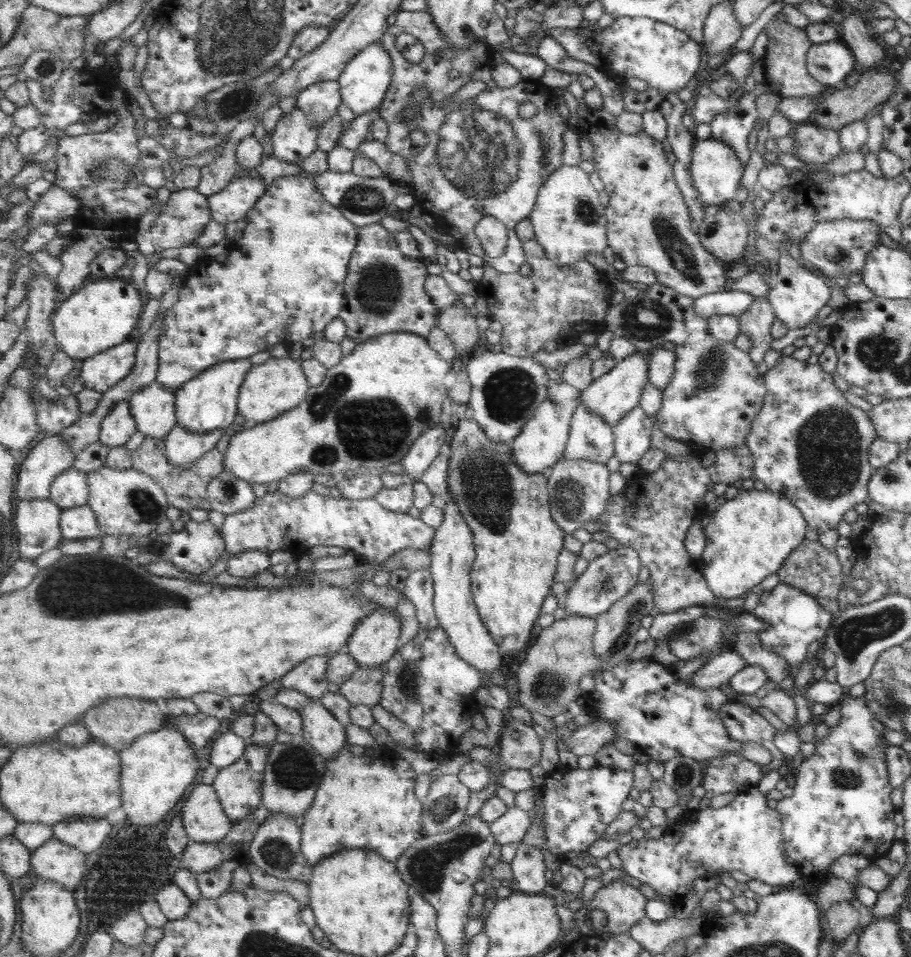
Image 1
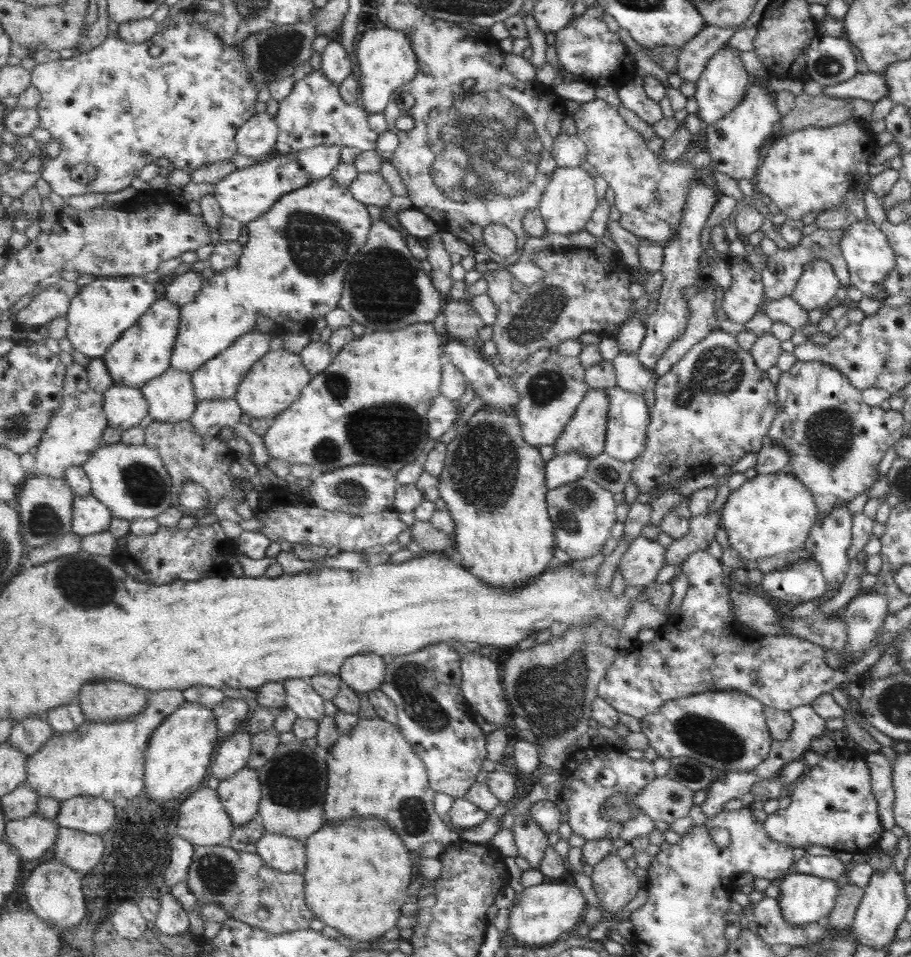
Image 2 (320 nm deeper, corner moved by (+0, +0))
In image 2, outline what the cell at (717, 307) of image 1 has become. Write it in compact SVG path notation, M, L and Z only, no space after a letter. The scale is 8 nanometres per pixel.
M790 296L773 301L764 300L760 312L771 322L782 322L794 330L798 330L809 322L807 312Z

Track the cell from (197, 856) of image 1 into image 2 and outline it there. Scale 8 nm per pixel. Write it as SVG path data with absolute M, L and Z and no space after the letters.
M231 846L197 847L186 883L199 902L218 902L227 909L230 918L285 934L307 930L316 913L306 899L306 880L301 874L287 874L271 868L259 854L241 852Z

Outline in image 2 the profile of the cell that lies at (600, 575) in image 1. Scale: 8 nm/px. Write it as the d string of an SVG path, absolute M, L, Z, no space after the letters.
M638 536L631 544L626 555L621 559L619 569L622 570L627 590L635 590L650 585L659 576L659 570L666 566L667 546L647 538Z

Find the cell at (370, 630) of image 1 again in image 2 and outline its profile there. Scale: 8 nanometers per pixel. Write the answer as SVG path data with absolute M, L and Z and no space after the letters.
M376 652L365 653L348 658L339 675L345 685L366 696L382 688L386 679L386 667L383 656Z

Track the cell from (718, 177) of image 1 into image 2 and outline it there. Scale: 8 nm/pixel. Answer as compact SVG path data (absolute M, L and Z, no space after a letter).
M753 81L752 87L733 110L717 122L704 126L705 144L713 171L721 172L736 182L740 178L749 180L757 172L759 148L770 140L780 117L768 90L759 81Z

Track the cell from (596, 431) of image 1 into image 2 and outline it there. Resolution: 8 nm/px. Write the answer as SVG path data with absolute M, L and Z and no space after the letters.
M580 452L556 454L546 463L548 489L555 490L587 476L589 463L590 457L581 456Z

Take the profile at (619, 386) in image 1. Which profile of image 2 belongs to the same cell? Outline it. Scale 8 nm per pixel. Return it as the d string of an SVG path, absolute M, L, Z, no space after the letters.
M593 388L581 402L563 435L553 445L555 454L580 452L595 457L604 452L608 438L609 388Z

